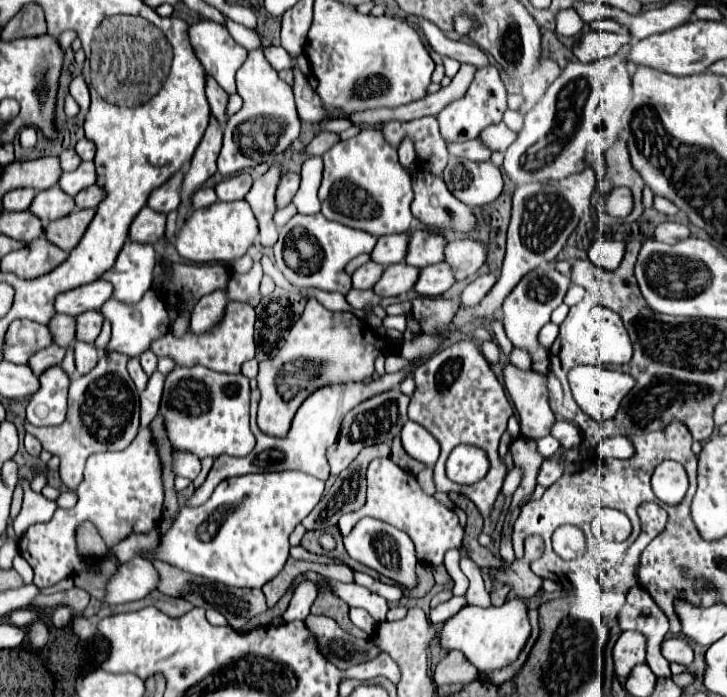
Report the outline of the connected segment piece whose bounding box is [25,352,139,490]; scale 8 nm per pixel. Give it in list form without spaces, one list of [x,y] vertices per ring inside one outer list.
[[[109,352],[89,374],[75,378],[69,388],[69,414],[61,426],[35,428],[25,422],[25,430],[37,436],[47,452],[61,458],[59,474],[69,490],[77,490],[81,484],[83,466],[89,454],[123,450],[139,432],[139,392],[127,372],[129,360],[127,354]]]

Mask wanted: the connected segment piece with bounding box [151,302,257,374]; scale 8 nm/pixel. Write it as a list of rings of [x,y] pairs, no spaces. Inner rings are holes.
[[[231,302],[227,306],[225,318],[223,322],[213,328],[211,332],[203,334],[203,336],[195,336],[191,332],[187,332],[183,338],[173,338],[171,330],[167,336],[163,336],[161,340],[153,342],[151,350],[157,356],[171,356],[177,366],[207,366],[215,372],[227,372],[227,374],[239,374],[241,372],[241,364],[255,357],[257,345],[254,340],[255,334],[255,309],[247,304],[239,304],[239,302]]]

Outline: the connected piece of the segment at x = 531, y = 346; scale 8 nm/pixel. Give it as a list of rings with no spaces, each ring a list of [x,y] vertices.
[[[539,266],[533,272],[525,274],[521,282],[513,288],[513,292],[503,302],[503,326],[507,338],[515,347],[533,352],[533,362],[539,362],[547,356],[547,350],[539,346],[537,334],[549,322],[551,312],[563,304],[563,298],[569,290],[571,280],[563,276],[555,266]]]

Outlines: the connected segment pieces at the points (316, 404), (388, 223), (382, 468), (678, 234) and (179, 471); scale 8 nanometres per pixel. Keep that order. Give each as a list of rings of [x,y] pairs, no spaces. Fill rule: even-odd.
[[[411,362],[409,366],[405,366],[399,372],[393,374],[385,374],[379,376],[375,380],[369,382],[349,382],[349,384],[327,384],[317,388],[297,410],[291,430],[285,438],[275,438],[269,434],[263,434],[257,426],[257,404],[259,404],[259,390],[251,392],[251,430],[257,438],[257,446],[253,448],[253,452],[249,452],[247,456],[219,456],[214,461],[213,468],[205,480],[205,484],[195,490],[195,494],[189,498],[187,506],[201,506],[203,502],[209,500],[209,496],[213,494],[213,490],[217,488],[217,484],[225,478],[231,476],[241,476],[241,474],[251,474],[251,472],[279,472],[279,470],[301,470],[305,474],[311,474],[319,480],[327,480],[329,478],[329,462],[327,462],[327,448],[331,444],[337,442],[339,430],[341,430],[341,420],[345,418],[347,412],[351,412],[357,404],[361,404],[363,400],[369,400],[381,392],[393,390],[397,388],[409,374],[413,374],[413,370],[417,368],[415,362]]]
[[[367,126],[355,138],[341,140],[339,146],[333,146],[329,152],[323,154],[323,164],[325,164],[325,170],[323,170],[323,182],[319,188],[319,200],[321,200],[321,212],[327,220],[335,220],[349,228],[365,230],[375,236],[407,232],[413,220],[413,214],[409,210],[409,204],[413,200],[411,172],[407,168],[401,168],[397,158],[397,148],[393,148],[391,144],[385,144],[385,138],[381,136],[379,128]]]
[[[377,458],[367,468],[367,504],[355,512],[343,514],[339,520],[339,530],[347,536],[353,530],[357,520],[371,516],[381,522],[387,522],[399,530],[403,530],[413,542],[417,550],[417,560],[425,566],[443,566],[443,556],[447,550],[459,550],[463,544],[463,528],[453,510],[443,506],[437,498],[425,494],[417,482],[417,478],[409,472],[403,472],[393,460]]]
[[[671,220],[661,222],[653,232],[653,238],[659,242],[665,242],[665,244],[675,244],[687,236],[689,236],[689,228],[685,224],[671,222]]]
[[[177,452],[175,454],[175,474],[177,476],[185,476],[189,480],[195,480],[197,474],[201,470],[199,458],[189,454],[189,452]]]

